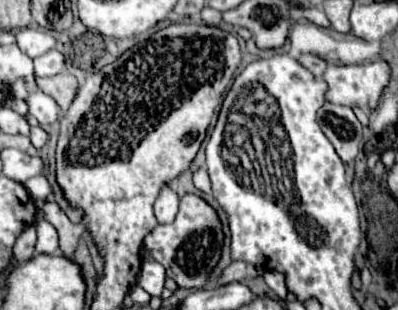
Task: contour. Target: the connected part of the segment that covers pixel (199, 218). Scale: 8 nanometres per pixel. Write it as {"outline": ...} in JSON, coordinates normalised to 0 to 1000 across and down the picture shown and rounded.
{"outline":[[[487,623],[457,635],[457,668],[427,726],[397,726],[362,771],[362,797],[377,810],[382,835],[412,855],[417,887],[462,932],[508,932],[523,913],[523,887],[558,829],[558,790],[563,745],[543,674]]]}

